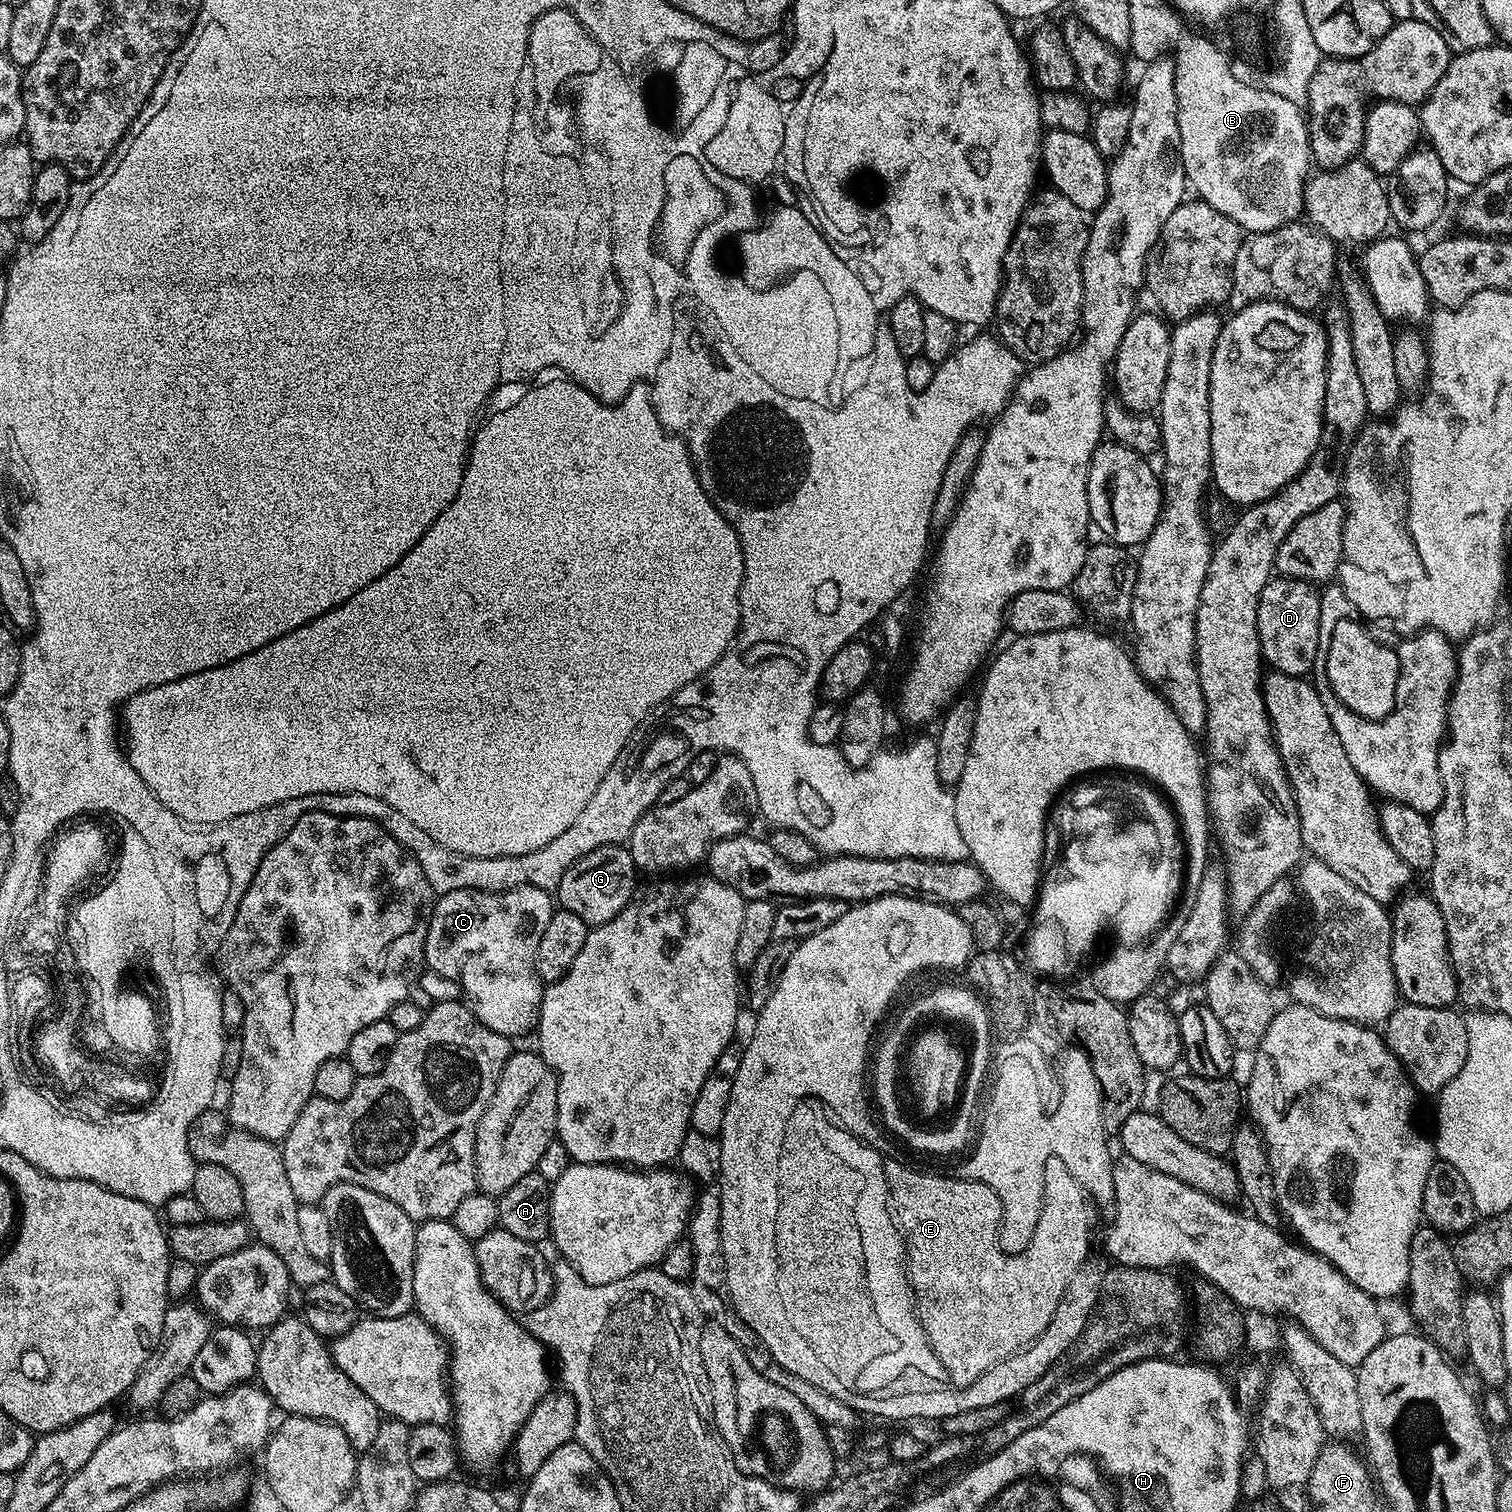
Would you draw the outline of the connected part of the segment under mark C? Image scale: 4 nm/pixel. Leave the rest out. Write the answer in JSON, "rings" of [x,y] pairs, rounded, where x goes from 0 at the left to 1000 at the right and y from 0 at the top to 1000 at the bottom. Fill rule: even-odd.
{"rings":[[[350,585],[338,587],[337,590],[294,590],[288,596],[283,610],[281,638],[296,648],[304,648],[305,655],[310,658],[310,666],[324,681],[337,687],[347,685],[351,680],[353,682],[355,679],[357,673],[360,653],[357,645],[354,644],[354,632],[356,623],[358,623],[358,618],[366,603],[366,595],[364,591]]]}

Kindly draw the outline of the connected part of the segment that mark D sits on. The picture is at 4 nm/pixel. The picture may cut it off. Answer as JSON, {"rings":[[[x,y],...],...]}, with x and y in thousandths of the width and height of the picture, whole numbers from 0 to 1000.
{"rings":[[[842,382],[832,398],[832,422],[835,438],[839,442],[864,448],[870,442],[873,416],[873,392],[864,384]]]}

